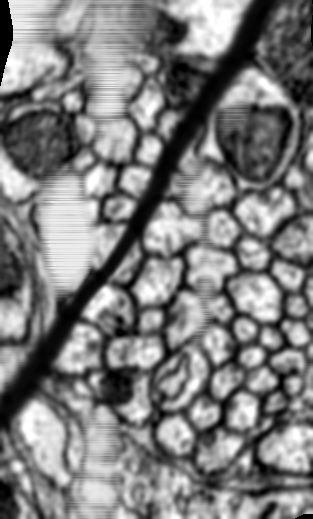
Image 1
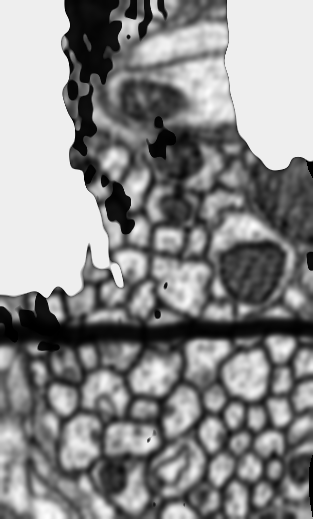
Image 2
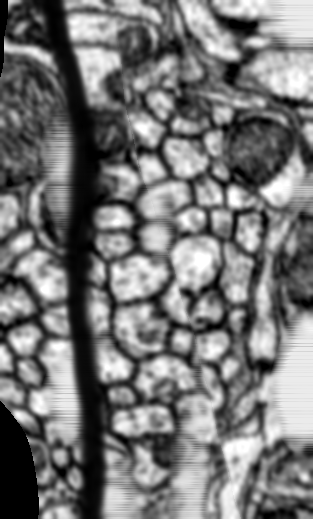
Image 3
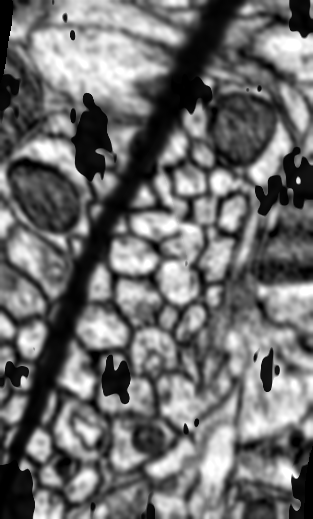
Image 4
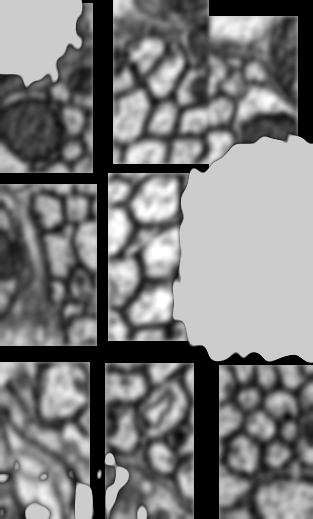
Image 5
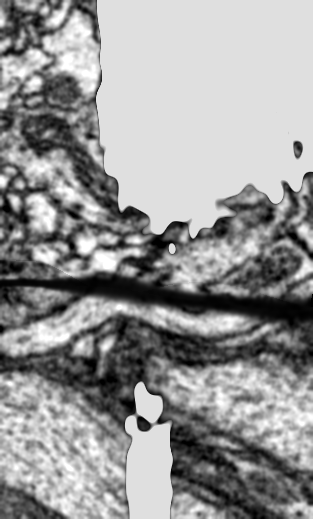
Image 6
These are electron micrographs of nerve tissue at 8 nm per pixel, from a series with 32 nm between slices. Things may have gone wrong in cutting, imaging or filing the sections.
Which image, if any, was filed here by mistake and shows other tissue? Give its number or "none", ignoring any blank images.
6

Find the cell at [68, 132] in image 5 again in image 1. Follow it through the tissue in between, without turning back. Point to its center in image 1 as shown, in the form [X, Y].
[86, 129]

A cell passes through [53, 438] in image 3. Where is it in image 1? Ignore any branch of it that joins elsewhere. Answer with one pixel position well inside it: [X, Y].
[290, 361]

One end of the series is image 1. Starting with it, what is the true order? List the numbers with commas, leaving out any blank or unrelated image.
1, 3, 2, 5, 4

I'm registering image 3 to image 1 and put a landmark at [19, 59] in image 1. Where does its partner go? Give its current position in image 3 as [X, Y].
[286, 65]

